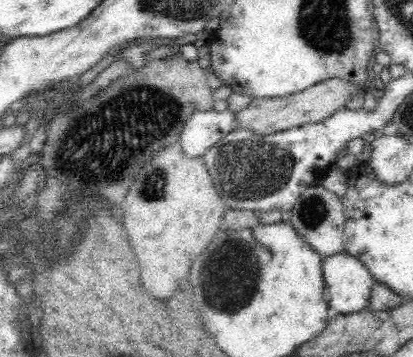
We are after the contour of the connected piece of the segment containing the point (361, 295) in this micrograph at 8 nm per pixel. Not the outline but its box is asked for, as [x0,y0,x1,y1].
[322,250,372,314]

